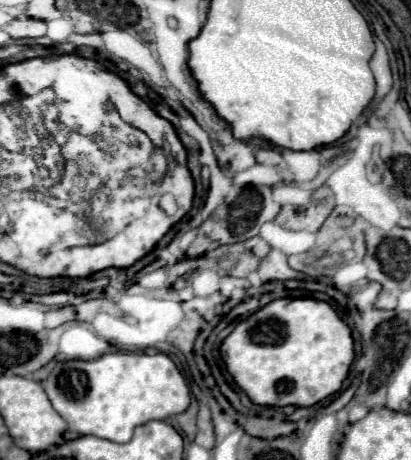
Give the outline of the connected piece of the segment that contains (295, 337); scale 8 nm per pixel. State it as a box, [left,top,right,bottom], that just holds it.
[220,298,354,406]

